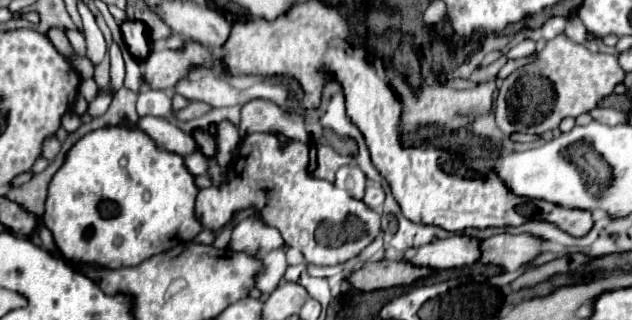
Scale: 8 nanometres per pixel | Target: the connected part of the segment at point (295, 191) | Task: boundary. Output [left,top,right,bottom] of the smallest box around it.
[196,133,382,265]

